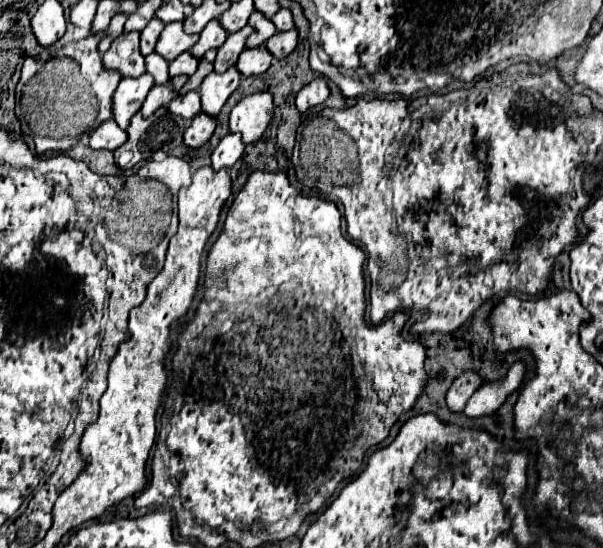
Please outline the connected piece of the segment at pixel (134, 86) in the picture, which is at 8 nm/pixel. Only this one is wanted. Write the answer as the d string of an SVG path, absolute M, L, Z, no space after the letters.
M146 73L138 79L122 79L112 95L112 119L118 123L120 129L128 129L128 121L134 113L140 111L144 97L152 87L152 77Z

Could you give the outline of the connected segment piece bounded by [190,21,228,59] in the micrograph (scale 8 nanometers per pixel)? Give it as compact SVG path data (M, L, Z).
M210 21L210 23L202 29L198 43L190 49L190 55L196 57L196 59L200 59L208 49L218 49L218 47L224 43L224 37L226 37L226 35L228 35L228 33L224 33L224 29L220 29L220 23L218 23L218 21Z

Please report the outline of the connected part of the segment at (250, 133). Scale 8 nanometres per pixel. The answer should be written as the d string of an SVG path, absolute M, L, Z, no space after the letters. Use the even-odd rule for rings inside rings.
M254 93L244 97L230 113L230 133L240 133L244 143L256 143L274 115L270 93Z

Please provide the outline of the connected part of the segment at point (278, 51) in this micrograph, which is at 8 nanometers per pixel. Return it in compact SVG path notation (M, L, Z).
M290 29L286 33L276 33L274 37L270 37L266 49L270 55L274 55L274 59L284 59L294 51L296 43L298 43L298 33L296 29Z

